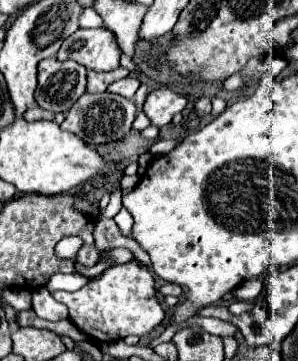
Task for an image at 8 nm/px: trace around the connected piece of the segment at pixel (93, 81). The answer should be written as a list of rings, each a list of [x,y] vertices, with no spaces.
[[[116,68],[112,72],[94,72],[94,70],[88,70],[88,86],[86,90],[88,92],[106,92],[106,86],[128,76],[130,72],[126,68]]]

